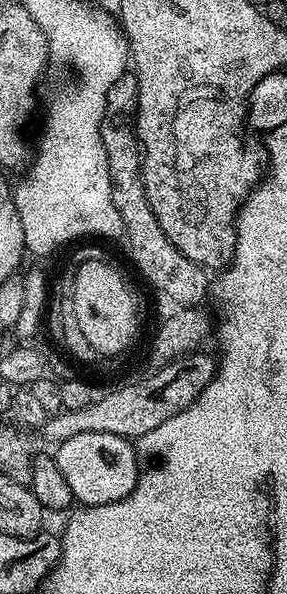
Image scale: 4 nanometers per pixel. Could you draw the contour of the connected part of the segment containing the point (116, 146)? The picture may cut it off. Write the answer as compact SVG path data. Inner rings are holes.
M125 72L118 76L118 80L114 80L114 84L110 84L100 125L102 144L106 148L106 160L110 168L114 208L118 208L118 216L122 216L122 238L123 241L128 241L128 254L132 257L137 272L173 304L174 292L180 292L182 286L182 260L188 258L182 256L182 252L178 252L178 248L170 244L166 232L162 232L162 224L158 224L158 216L154 216L150 200L144 191L142 151L134 129L137 100L138 84L135 73Z

